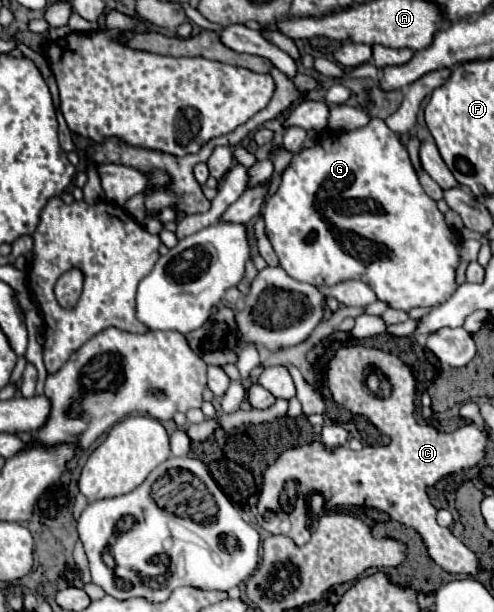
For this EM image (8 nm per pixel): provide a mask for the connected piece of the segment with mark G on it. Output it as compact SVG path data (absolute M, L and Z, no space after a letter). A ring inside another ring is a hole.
M373 118L367 126L357 128L357 130L349 130L349 132L323 130L313 148L297 152L293 156L291 164L287 166L287 170L283 172L283 178L281 178L281 184L279 184L277 192L267 200L267 206L263 208L263 218L265 218L265 234L271 242L275 254L279 256L281 268L299 282L321 286L321 284L339 284L339 282L345 282L345 280L361 280L377 294L377 300L385 302L393 310L403 310L403 312L409 312L413 308L439 306L439 304L447 302L453 296L453 292L457 290L455 270L459 268L459 258L461 258L459 256L459 234L445 224L445 218L437 210L435 200L429 198L425 194L425 190L421 188L419 178L415 174L415 168L409 160L409 154L407 154L405 146L385 126L385 122L379 120L379 118Z

